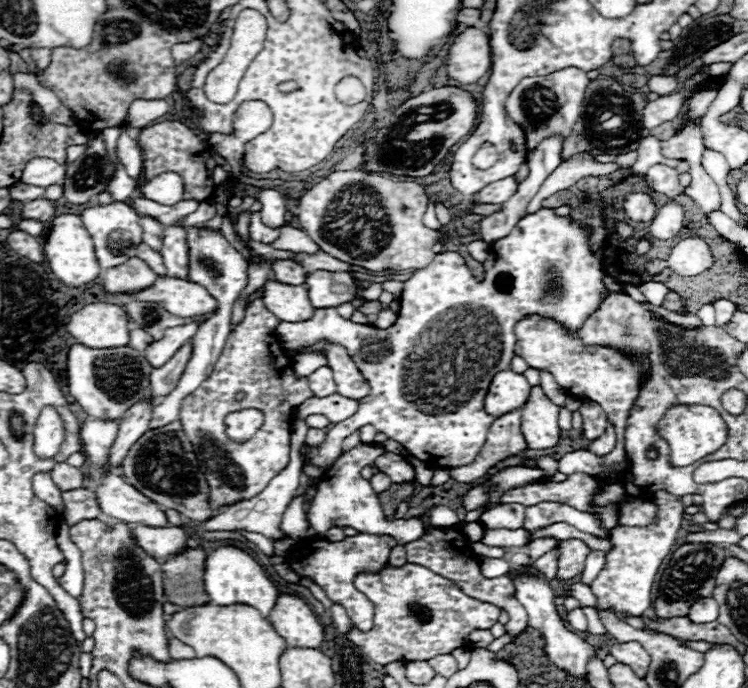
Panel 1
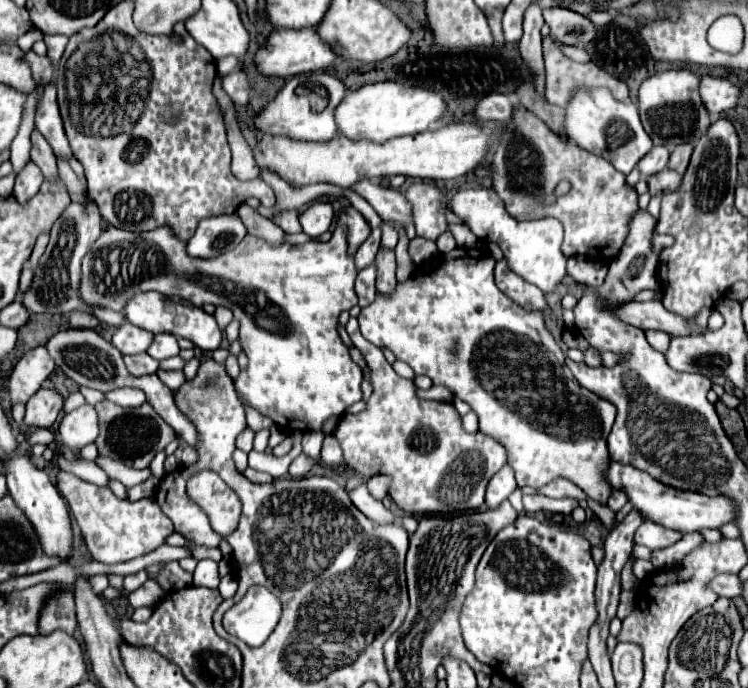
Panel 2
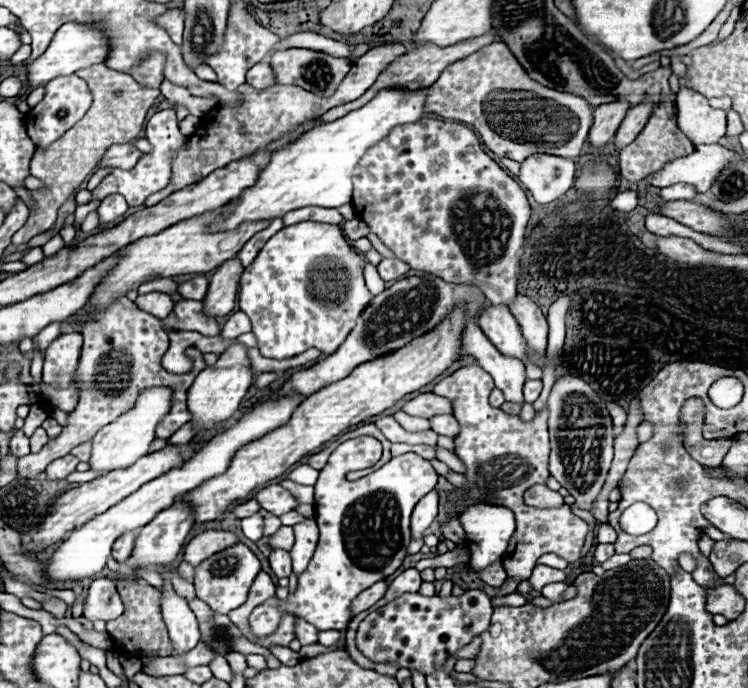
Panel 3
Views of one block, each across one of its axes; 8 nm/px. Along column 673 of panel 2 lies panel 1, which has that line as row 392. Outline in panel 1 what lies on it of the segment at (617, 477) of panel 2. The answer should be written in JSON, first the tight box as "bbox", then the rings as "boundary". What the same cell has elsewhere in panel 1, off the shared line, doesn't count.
{"bbox":[484,370,530,416],"boundary":[[[502,370],[490,382],[488,394],[484,398],[484,410],[492,416],[500,416],[524,406],[530,396],[530,384],[526,378],[512,370]]]}

